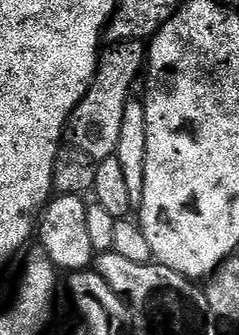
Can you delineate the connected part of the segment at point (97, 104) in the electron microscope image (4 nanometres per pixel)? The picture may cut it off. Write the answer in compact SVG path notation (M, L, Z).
M139 40L109 43L101 51L94 78L72 112L72 117L68 119L66 136L71 147L84 151L95 162L116 155L118 134L122 128L122 113L126 111L126 102L133 95L132 83L139 72L141 75L145 64L146 48Z

